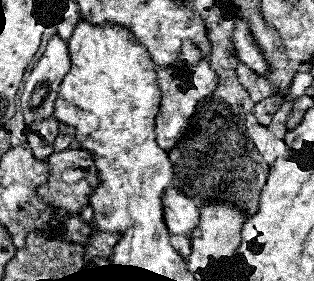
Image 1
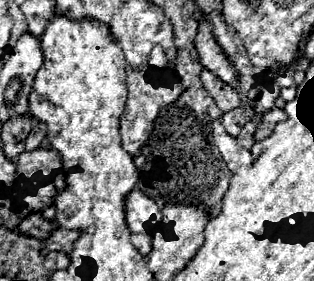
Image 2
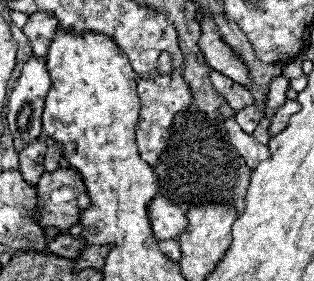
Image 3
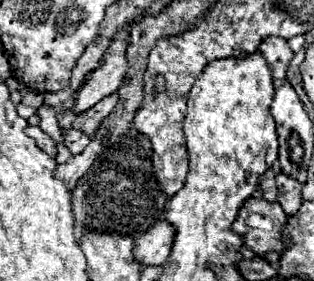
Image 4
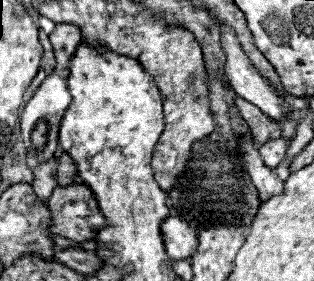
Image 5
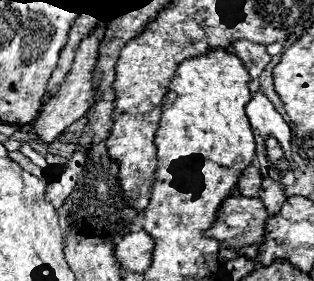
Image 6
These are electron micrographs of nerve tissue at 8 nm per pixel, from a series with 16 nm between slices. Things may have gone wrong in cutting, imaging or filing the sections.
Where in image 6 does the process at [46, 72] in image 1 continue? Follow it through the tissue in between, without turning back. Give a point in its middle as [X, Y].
[270, 130]

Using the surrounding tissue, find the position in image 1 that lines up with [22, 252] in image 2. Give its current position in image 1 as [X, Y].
[67, 259]

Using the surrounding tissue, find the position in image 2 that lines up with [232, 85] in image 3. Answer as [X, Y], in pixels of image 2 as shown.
[222, 86]

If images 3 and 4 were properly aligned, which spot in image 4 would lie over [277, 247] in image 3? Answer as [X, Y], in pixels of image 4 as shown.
[38, 275]

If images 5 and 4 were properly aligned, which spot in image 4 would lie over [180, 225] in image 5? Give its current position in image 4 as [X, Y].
[154, 230]

